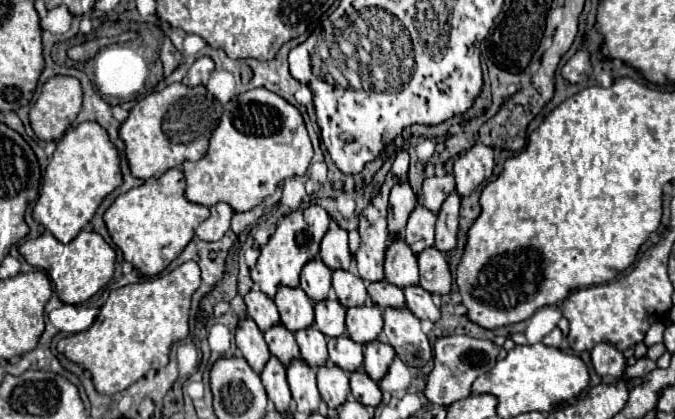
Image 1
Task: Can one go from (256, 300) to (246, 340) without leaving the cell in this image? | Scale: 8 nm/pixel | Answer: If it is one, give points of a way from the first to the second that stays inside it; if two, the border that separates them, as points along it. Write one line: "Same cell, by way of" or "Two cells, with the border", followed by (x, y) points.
Two cells, with the border (247, 317), (253, 319), (254, 323), (257, 324), (257, 326), (259, 327), (259, 330), (261, 330), (261, 332), (264, 333)

